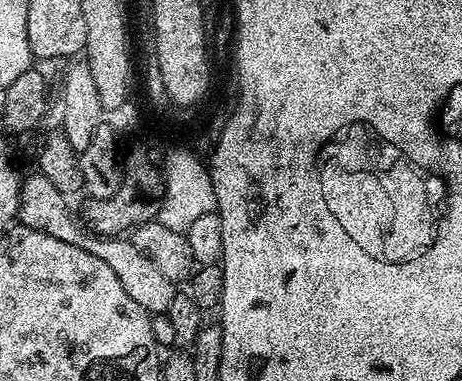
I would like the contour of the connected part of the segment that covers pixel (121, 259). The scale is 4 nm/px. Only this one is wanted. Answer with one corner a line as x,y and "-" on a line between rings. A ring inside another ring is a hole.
33,172
30,178
28,175
22,181
16,221
27,228
47,232
47,236
55,236
55,240
63,240
66,244
75,244
79,248
83,248
83,252
91,252
91,256
99,256
99,260
103,260
103,264
108,264
111,267
111,272
115,272
115,276
119,276
119,284
123,284
127,296
131,296
131,300
135,300
135,304
139,304
139,308
146,310
150,316
168,315
171,300
175,300
175,296
179,293
174,282
163,276
158,265
152,263
128,237
99,235
86,228
82,219
76,213
73,215
69,211
69,202
70,199
67,195
59,192
59,188
55,188
55,184
51,184
51,180
47,180
47,176

